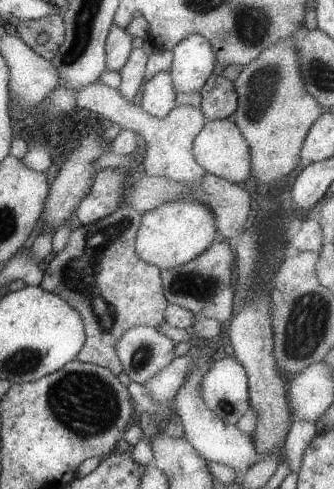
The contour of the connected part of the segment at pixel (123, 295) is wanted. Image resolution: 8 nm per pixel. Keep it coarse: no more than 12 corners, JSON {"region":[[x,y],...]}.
{"region":[[121,203],[80,225],[43,291],[82,317],[74,359],[122,372],[130,327],[163,325],[161,271],[135,255]]}

